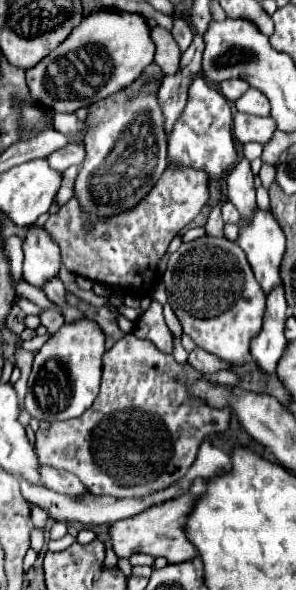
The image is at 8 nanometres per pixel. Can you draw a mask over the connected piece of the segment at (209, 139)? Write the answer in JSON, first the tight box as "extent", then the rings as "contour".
{"extent":[167,75,239,179],"contour":[[[197,75],[191,83],[189,101],[169,135],[169,157],[167,157],[169,163],[183,163],[187,167],[203,169],[209,173],[211,179],[221,177],[239,159],[231,135],[231,123],[233,123],[231,103]]]}

